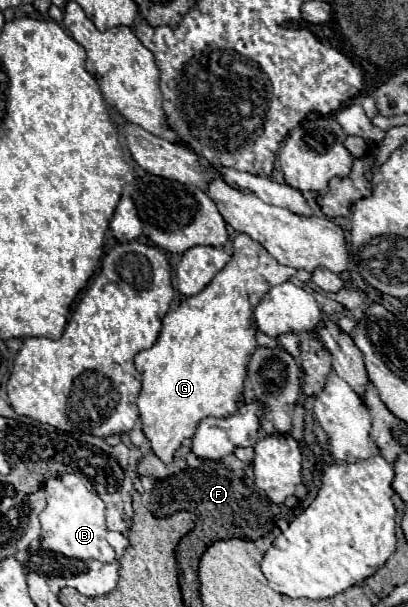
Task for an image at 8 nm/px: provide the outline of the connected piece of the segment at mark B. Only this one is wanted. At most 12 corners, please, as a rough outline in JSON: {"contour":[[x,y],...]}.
{"contour":[[81,472],[43,492],[41,546],[113,562],[105,504]]}

